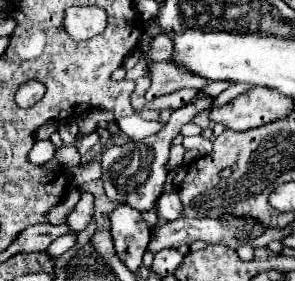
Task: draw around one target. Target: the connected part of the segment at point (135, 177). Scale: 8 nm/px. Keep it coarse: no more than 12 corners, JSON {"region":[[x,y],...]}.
{"region":[[200,97],[156,135],[104,151],[106,195],[140,213],[164,191],[172,139],[212,107]]}

